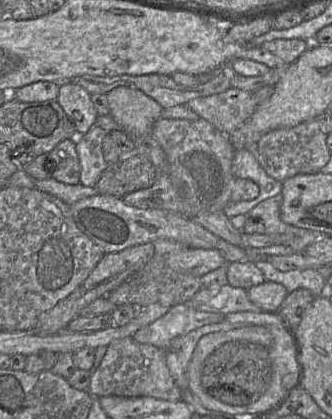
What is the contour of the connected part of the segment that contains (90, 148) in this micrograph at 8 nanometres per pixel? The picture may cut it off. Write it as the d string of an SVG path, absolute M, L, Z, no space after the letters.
M94 125L86 134L75 139L81 172L80 184L95 187L102 173L109 166L103 157L102 143L107 131Z

